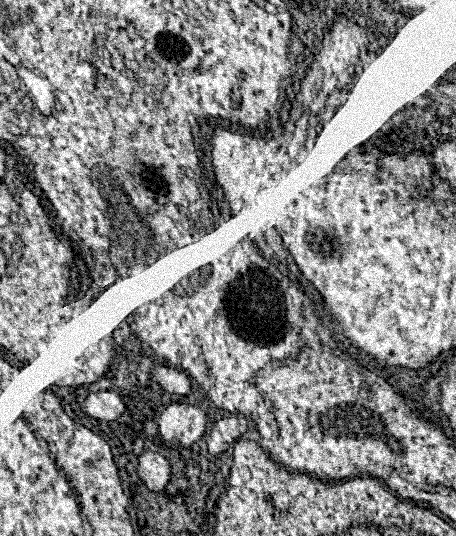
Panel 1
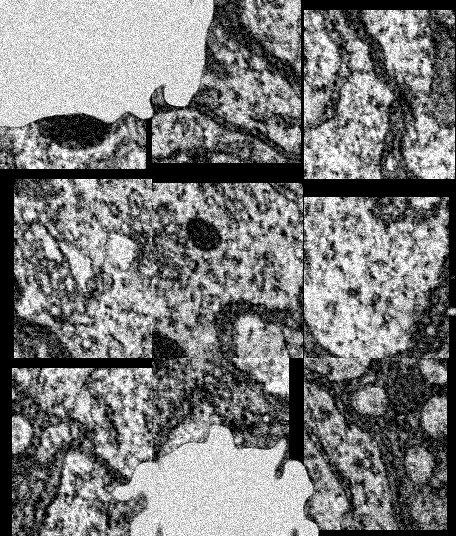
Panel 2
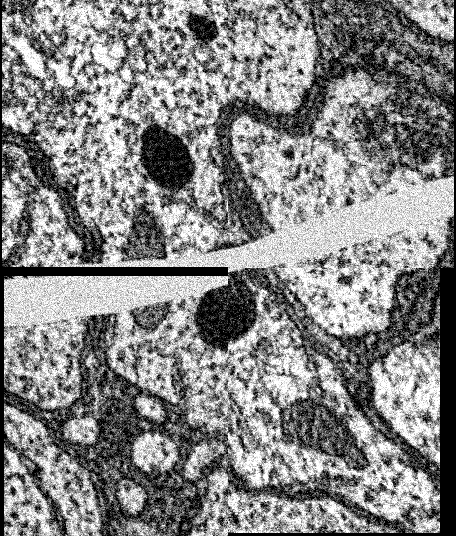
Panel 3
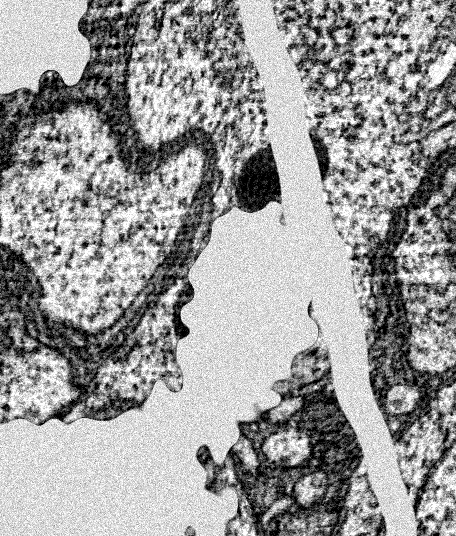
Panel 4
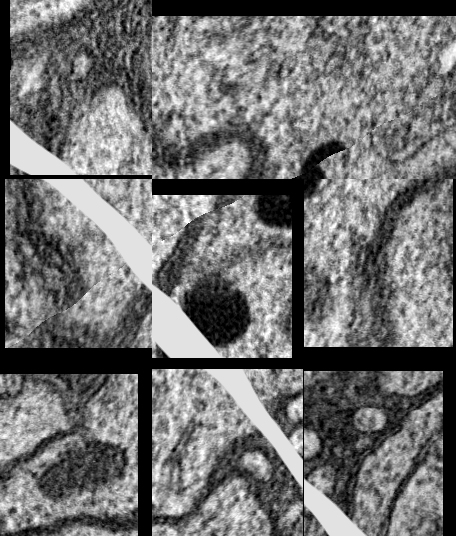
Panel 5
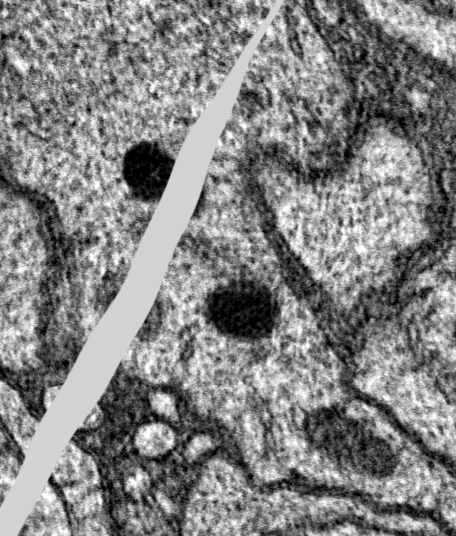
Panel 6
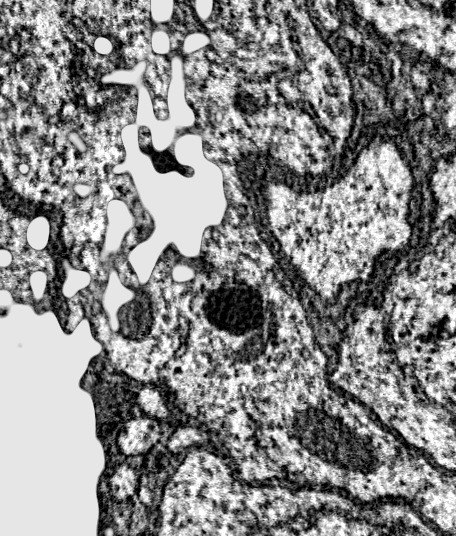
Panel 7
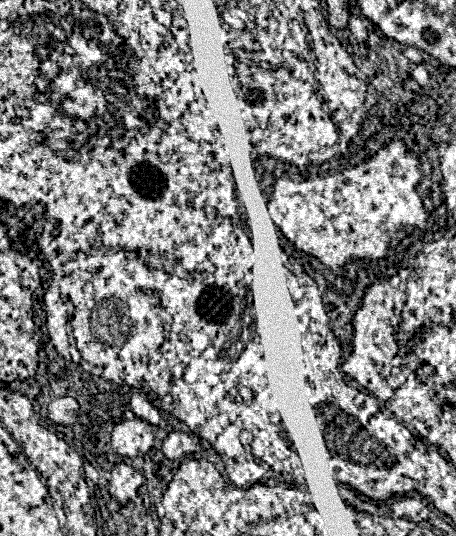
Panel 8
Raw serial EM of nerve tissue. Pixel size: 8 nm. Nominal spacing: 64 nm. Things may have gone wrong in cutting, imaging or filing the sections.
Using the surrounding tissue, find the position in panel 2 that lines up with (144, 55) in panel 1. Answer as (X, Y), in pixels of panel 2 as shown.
(176, 240)

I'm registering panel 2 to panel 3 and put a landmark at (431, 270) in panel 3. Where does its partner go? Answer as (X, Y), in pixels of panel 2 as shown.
(438, 279)

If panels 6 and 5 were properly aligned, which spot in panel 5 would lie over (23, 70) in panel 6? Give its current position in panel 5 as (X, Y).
(447, 63)

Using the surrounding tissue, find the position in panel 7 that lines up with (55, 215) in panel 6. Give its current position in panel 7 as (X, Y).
(63, 224)

